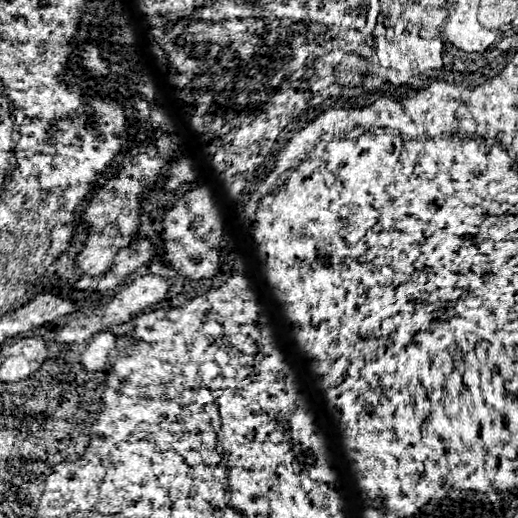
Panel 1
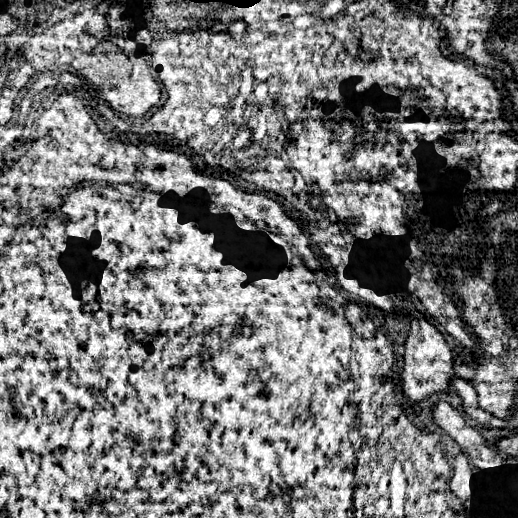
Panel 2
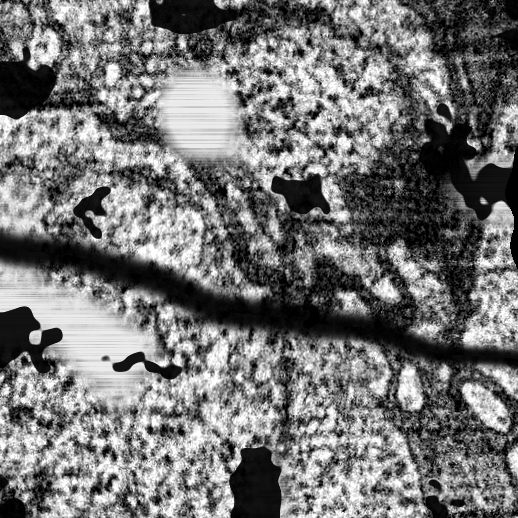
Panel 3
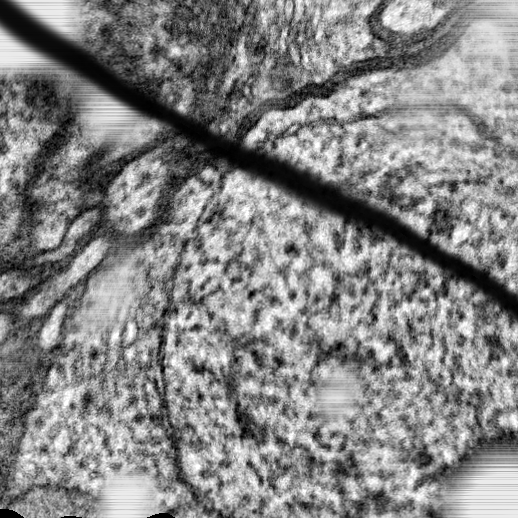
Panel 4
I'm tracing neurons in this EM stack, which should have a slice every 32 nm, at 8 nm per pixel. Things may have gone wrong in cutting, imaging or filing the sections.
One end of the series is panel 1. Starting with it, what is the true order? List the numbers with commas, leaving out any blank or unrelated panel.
1, 4, 2, 3

